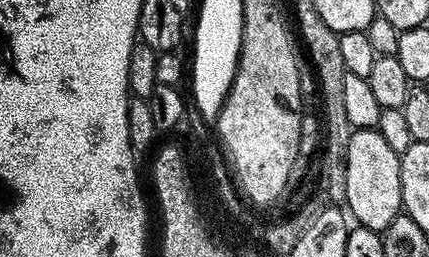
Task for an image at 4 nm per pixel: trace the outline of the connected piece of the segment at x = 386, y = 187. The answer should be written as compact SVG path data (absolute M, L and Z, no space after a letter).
M357 129L352 132L347 144L347 174L345 175L345 205L350 216L355 217L364 229L382 231L397 219L403 209L403 188L401 187L401 154L393 151L378 129Z

